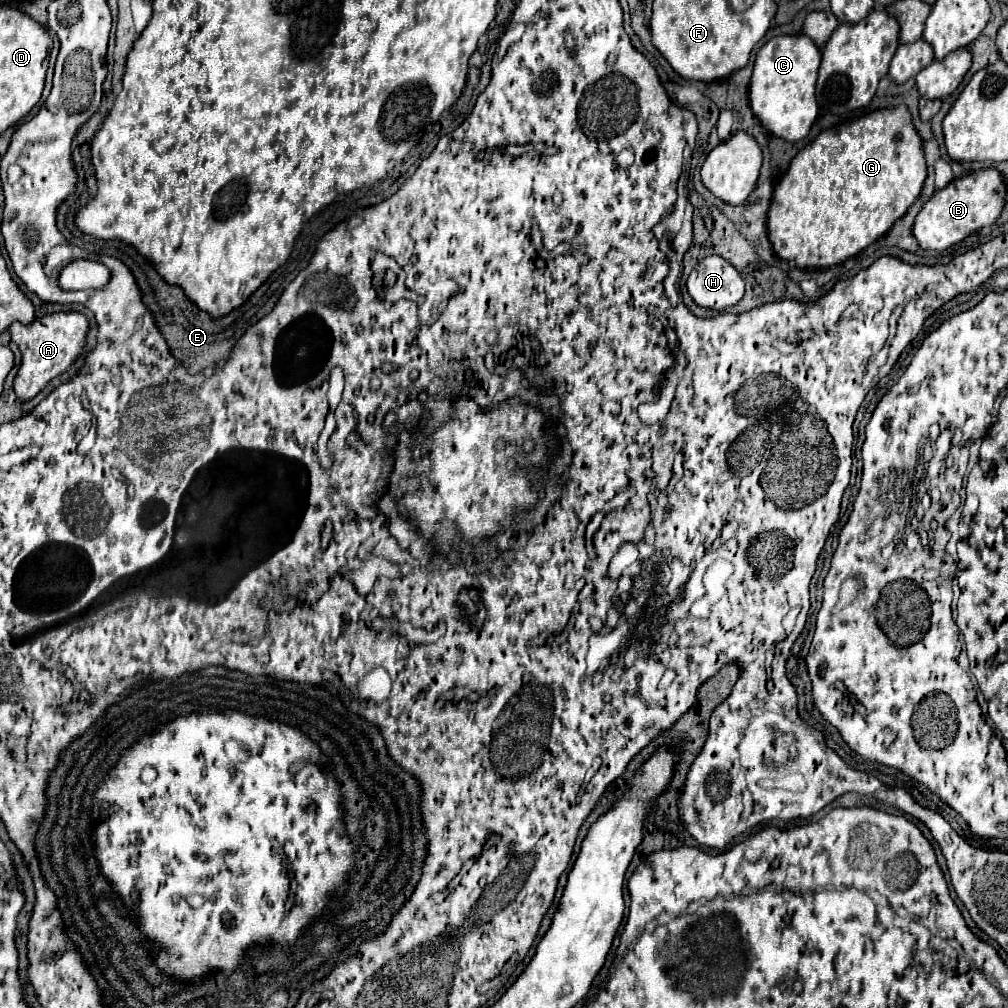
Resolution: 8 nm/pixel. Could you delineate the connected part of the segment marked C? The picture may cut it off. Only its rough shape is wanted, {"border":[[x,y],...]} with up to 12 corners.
{"border":[[805,35],[757,51],[757,121],[799,141],[817,117],[821,53]]}

